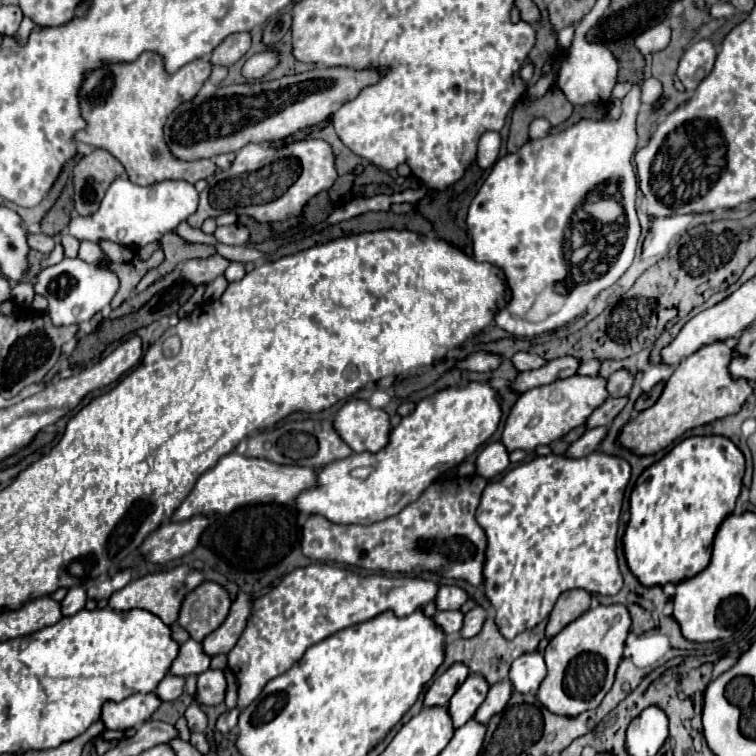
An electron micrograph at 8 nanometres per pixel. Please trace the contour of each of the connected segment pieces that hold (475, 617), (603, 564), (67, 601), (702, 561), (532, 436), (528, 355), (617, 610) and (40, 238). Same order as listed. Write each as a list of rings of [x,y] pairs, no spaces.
[[[482,606],[472,608],[472,610],[464,616],[462,636],[464,636],[464,638],[472,638],[472,636],[476,636],[476,634],[482,630],[484,620],[486,620],[486,608],[482,608]]]
[[[596,450],[584,458],[564,458],[564,454],[538,456],[518,464],[502,480],[490,482],[484,488],[476,510],[476,520],[488,536],[484,588],[496,608],[496,624],[506,638],[538,626],[566,590],[584,588],[592,594],[620,592],[622,574],[616,560],[616,532],[628,480],[628,460]]]
[[[84,586],[70,588],[68,596],[61,602],[62,615],[74,615],[74,612],[78,612],[78,610],[82,610],[86,606],[86,600],[88,600],[88,596],[86,596],[86,588]]]
[[[692,436],[678,442],[662,460],[646,468],[630,496],[630,522],[624,534],[624,552],[632,574],[644,586],[680,584],[700,574],[712,556],[712,540],[720,522],[732,514],[745,470],[744,454],[724,436]]]
[[[574,374],[570,378],[562,378],[552,384],[538,386],[538,388],[524,392],[516,400],[516,404],[506,420],[504,432],[502,432],[502,442],[504,442],[506,450],[508,452],[534,450],[538,444],[552,444],[554,440],[568,434],[572,428],[584,424],[590,418],[590,414],[600,404],[604,404],[604,400],[610,396],[606,384],[608,384],[608,380],[600,374],[596,374],[596,376]]]
[[[518,352],[514,358],[512,358],[514,366],[524,372],[524,370],[534,370],[534,368],[540,368],[546,364],[546,360],[534,352]]]
[[[620,604],[590,608],[586,614],[568,624],[546,646],[544,660],[548,666],[548,674],[540,684],[538,700],[550,712],[568,718],[600,706],[614,684],[614,674],[622,660],[624,642],[630,634],[630,626],[632,620],[628,618],[628,610],[624,610],[624,606]]]
[[[30,234],[28,244],[32,250],[38,250],[42,254],[50,254],[54,250],[54,240],[46,234]]]

